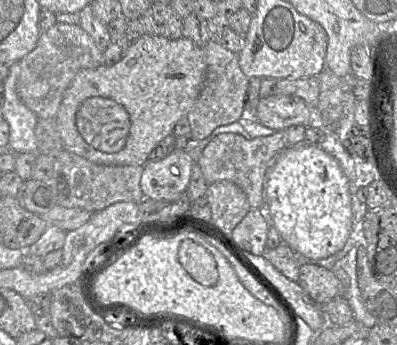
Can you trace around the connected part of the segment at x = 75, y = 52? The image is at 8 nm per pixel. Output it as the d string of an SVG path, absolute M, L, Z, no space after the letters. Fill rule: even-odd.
M57 22L41 33L36 47L18 61L17 96L38 119L55 118L63 94L76 74L82 69L96 68L102 62L103 53L80 25Z

